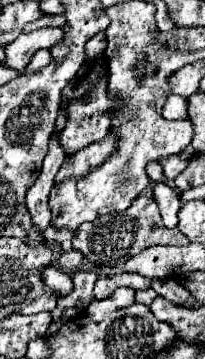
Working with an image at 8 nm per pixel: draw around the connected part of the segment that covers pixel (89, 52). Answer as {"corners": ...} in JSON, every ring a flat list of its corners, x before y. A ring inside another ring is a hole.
{"corners":[[100,32,98,36,92,36,88,42,86,42,86,60,94,60,98,58,106,48,106,36]]}

